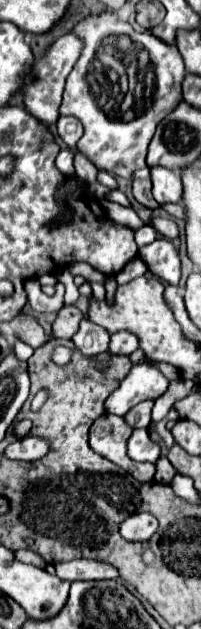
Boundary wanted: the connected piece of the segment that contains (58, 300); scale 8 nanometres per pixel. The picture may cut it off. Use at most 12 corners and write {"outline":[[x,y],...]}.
{"outline":[[36,279],[26,283],[28,303],[36,313],[60,311],[64,285],[48,297]]}

